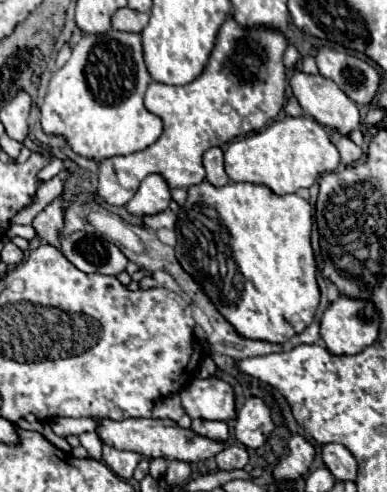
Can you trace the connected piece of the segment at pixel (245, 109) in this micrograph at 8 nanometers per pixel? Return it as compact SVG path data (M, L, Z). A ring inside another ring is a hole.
M229 16L219 30L217 44L199 78L195 78L193 82L189 82L185 86L167 86L167 84L159 84L159 82L149 84L147 94L145 94L145 108L163 120L163 134L159 136L159 140L155 144L151 144L149 148L145 148L141 152L127 154L127 156L113 156L113 158L103 160L99 164L99 184L97 184L99 196L107 204L125 206L135 196L141 180L149 174L161 174L169 188L189 188L189 186L203 182L205 174L203 174L201 156L205 150L209 150L213 146L225 146L227 142L231 142L237 136L259 132L269 124L269 120L273 122L277 118L277 114L281 112L281 108L285 104L285 88L287 88L287 76L285 76L285 66L283 66L285 46L287 46L287 38L281 32L275 32L269 28L243 30ZM237 56L259 58L257 70L249 72L249 66L247 64L241 66L241 60ZM231 62L237 62L237 72L231 68Z

